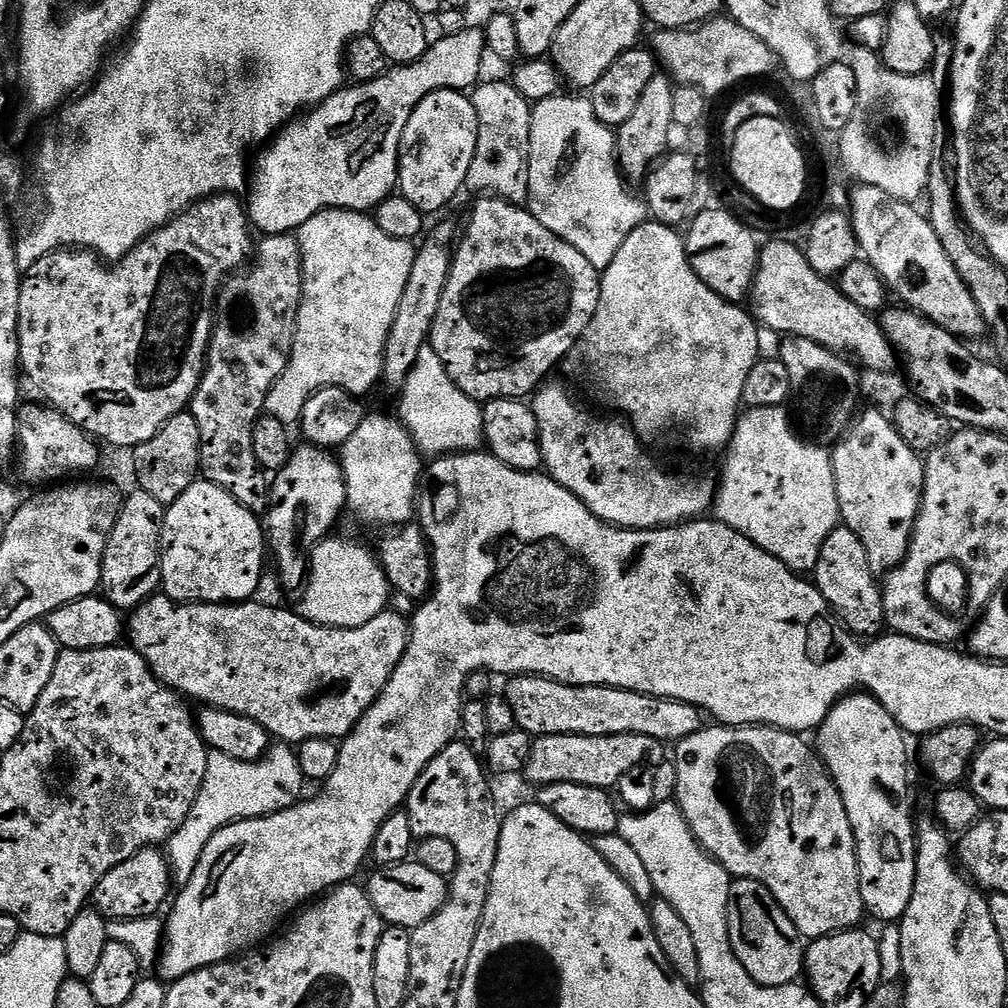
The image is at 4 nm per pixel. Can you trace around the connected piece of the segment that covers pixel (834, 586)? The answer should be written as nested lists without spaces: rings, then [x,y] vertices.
[[[838,526],[828,535],[826,542],[822,542],[822,554],[818,554],[814,583],[847,631],[860,638],[875,638],[885,631],[884,594],[877,573],[870,570],[866,549],[858,542],[858,534]]]

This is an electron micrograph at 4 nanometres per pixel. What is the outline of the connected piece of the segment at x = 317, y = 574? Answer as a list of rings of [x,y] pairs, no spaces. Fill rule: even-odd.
[[[332,539],[317,544],[310,553],[308,578],[302,589],[302,615],[316,624],[357,628],[389,607],[390,585],[373,549],[371,552],[360,544],[343,544]]]

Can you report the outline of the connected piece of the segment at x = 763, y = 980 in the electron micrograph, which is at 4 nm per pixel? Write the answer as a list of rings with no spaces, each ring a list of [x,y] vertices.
[[[733,879],[730,886],[730,906],[728,907],[730,926],[730,946],[746,966],[746,974],[767,988],[781,988],[795,984],[804,970],[805,937],[801,936],[794,922],[782,910],[782,906],[770,894],[761,880]]]

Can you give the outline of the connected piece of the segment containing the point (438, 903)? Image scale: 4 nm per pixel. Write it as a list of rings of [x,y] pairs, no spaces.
[[[405,862],[376,870],[366,883],[366,891],[385,925],[411,930],[429,920],[443,906],[448,897],[448,886],[449,881],[445,877],[426,870],[426,866]]]

